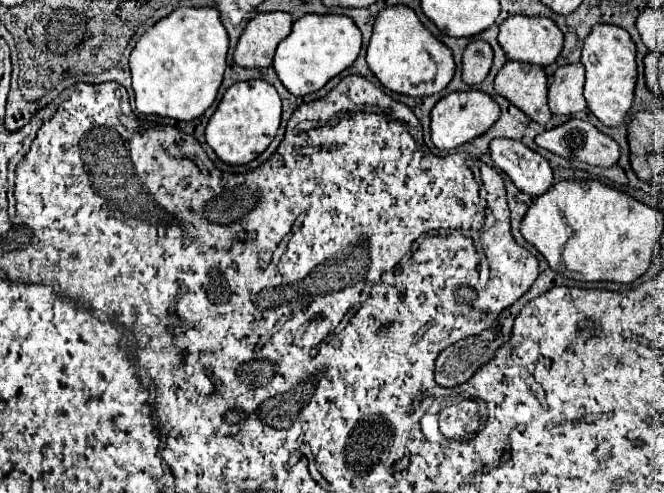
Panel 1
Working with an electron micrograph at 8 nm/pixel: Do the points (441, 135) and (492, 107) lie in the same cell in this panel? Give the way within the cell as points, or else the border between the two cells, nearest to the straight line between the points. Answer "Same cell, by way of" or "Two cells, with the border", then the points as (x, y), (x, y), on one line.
Same cell, by way of (468, 115)

